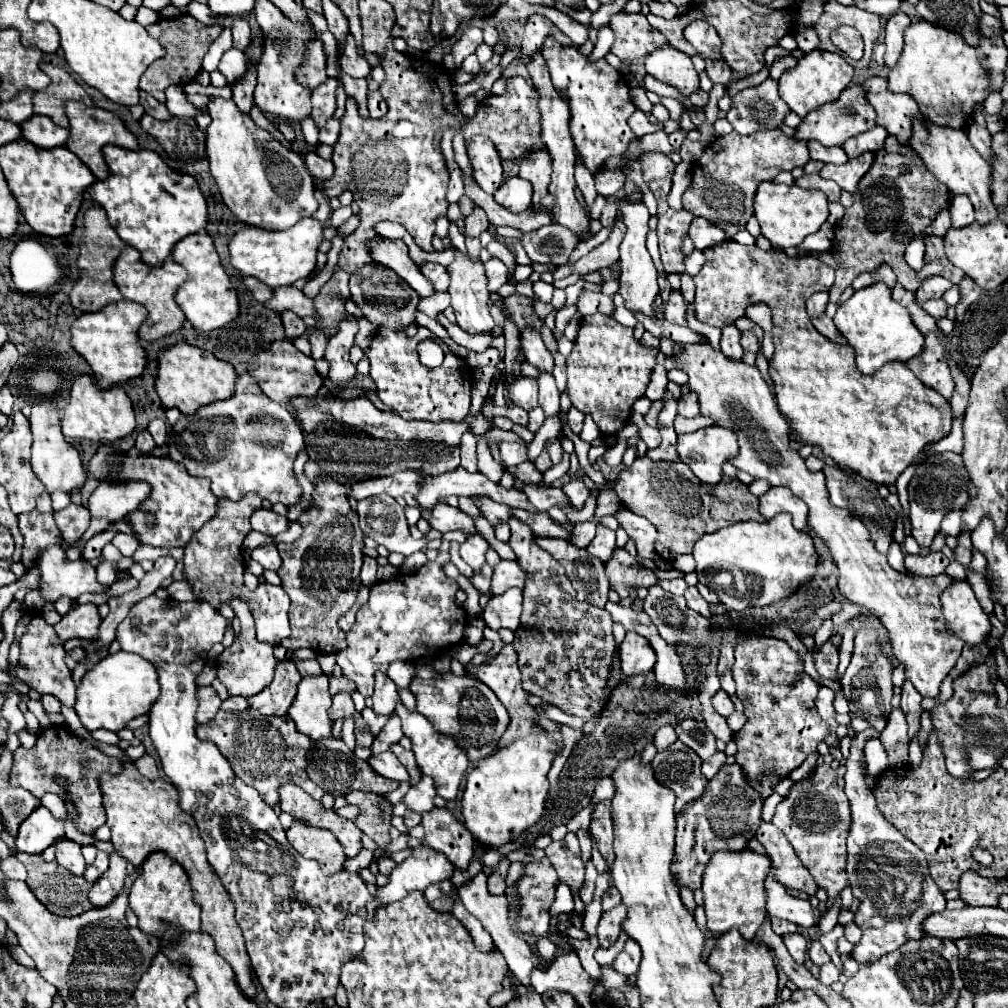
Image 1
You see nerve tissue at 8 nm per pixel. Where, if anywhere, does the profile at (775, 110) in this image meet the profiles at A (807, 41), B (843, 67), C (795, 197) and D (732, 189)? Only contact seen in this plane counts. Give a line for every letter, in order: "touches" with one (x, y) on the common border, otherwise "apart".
A: apart
B: touches (782, 98)
C: apart
D: touches (755, 132)

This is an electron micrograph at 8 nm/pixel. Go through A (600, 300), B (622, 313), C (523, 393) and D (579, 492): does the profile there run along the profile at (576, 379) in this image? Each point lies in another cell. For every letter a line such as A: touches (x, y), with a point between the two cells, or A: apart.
A: touches (599, 313)
B: touches (619, 322)
C: apart
D: apart

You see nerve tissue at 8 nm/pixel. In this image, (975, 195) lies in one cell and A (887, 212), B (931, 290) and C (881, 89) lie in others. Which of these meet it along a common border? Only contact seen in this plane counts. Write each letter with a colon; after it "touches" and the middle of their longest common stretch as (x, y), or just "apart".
A: touches (928, 169)
B: apart
C: touches (912, 129)

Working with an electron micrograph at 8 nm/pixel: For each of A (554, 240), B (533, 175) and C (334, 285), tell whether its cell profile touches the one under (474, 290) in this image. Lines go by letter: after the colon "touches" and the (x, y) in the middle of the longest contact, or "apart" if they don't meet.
A: apart
B: apart
C: apart

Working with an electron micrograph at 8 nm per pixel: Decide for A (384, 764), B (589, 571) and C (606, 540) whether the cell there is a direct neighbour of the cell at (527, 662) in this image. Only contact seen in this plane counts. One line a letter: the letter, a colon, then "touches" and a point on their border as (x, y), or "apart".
A: apart
B: touches (566, 575)
C: apart

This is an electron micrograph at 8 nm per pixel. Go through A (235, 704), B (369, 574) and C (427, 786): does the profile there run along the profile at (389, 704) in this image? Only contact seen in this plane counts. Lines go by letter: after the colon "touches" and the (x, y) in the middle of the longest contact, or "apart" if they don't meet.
A: apart
B: apart
C: apart

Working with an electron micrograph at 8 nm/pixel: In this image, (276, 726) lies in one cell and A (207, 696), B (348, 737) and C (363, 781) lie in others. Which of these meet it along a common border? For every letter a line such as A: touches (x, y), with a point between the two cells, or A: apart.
A: touches (209, 720)
B: apart
C: touches (306, 770)

